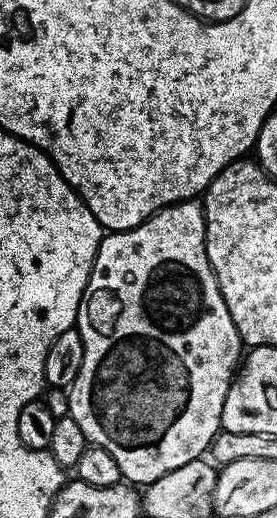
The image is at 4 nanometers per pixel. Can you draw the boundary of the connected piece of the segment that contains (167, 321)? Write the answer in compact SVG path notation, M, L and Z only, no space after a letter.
M186 199L184 203L174 203L161 209L133 229L104 234L93 261L93 269L89 273L89 281L85 285L85 293L81 297L77 329L85 345L85 358L81 361L81 373L77 373L77 381L73 381L67 391L67 409L69 416L80 425L86 442L106 449L117 461L117 469L121 469L123 479L131 485L146 485L157 481L165 477L165 473L173 473L173 469L189 465L189 461L200 458L210 448L211 442L221 430L225 397L245 351L243 338L237 333L237 325L233 325L233 317L229 317L229 305L225 305L225 297L221 297L217 277L209 265L205 245L206 228L202 202Z

